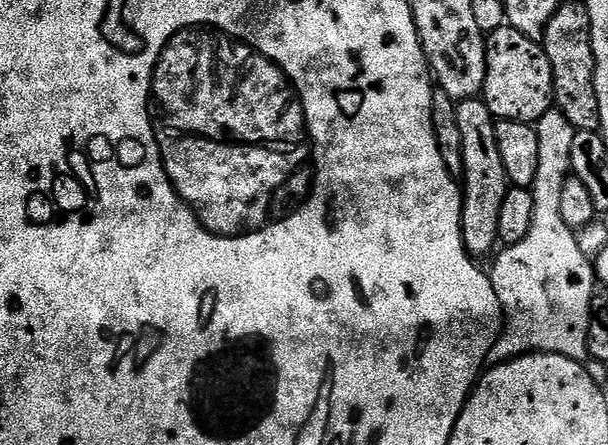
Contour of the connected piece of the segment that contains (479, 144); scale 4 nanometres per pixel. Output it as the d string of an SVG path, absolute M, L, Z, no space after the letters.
M471 98L459 103L456 111L458 128L462 128L462 160L464 161L462 179L464 207L460 213L462 240L473 259L481 260L480 258L486 257L488 253L491 255L497 249L498 208L502 208L502 200L510 188L510 183L506 176L506 168L502 164L502 156L498 152L497 119L492 117L490 108L480 98Z

